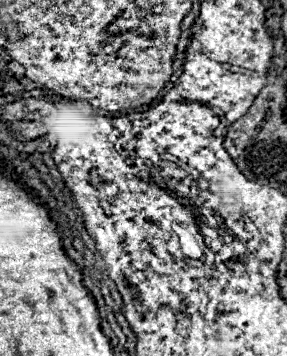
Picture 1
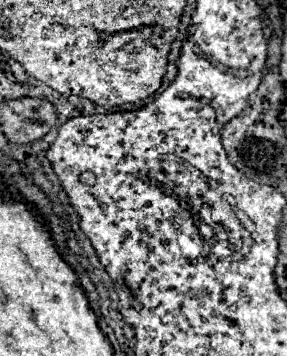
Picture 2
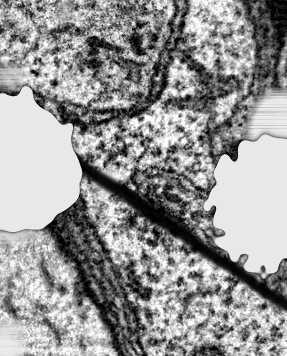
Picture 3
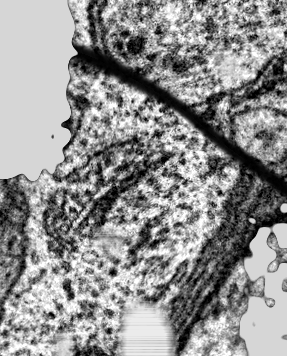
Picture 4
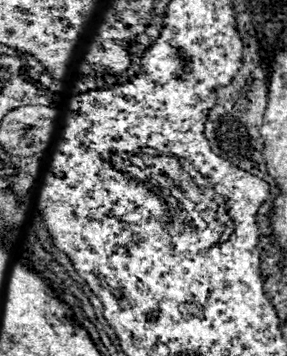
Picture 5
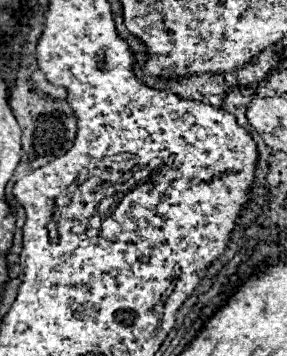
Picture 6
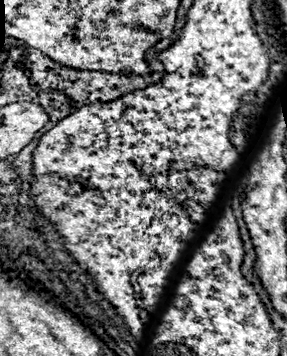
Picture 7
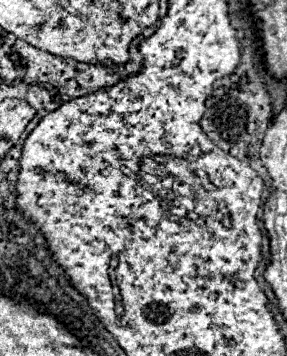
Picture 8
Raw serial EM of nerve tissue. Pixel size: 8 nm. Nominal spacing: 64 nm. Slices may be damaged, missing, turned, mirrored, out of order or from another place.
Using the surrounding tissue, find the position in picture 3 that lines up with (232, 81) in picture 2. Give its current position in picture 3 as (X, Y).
(226, 90)

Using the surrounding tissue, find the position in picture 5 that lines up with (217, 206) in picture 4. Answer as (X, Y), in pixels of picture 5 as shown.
(63, 217)

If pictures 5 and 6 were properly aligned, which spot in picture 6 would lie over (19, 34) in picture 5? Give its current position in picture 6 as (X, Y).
(286, 26)

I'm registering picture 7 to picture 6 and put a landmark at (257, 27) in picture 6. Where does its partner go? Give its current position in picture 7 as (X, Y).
(42, 33)

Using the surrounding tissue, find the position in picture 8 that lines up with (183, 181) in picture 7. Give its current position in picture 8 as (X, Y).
(163, 173)

